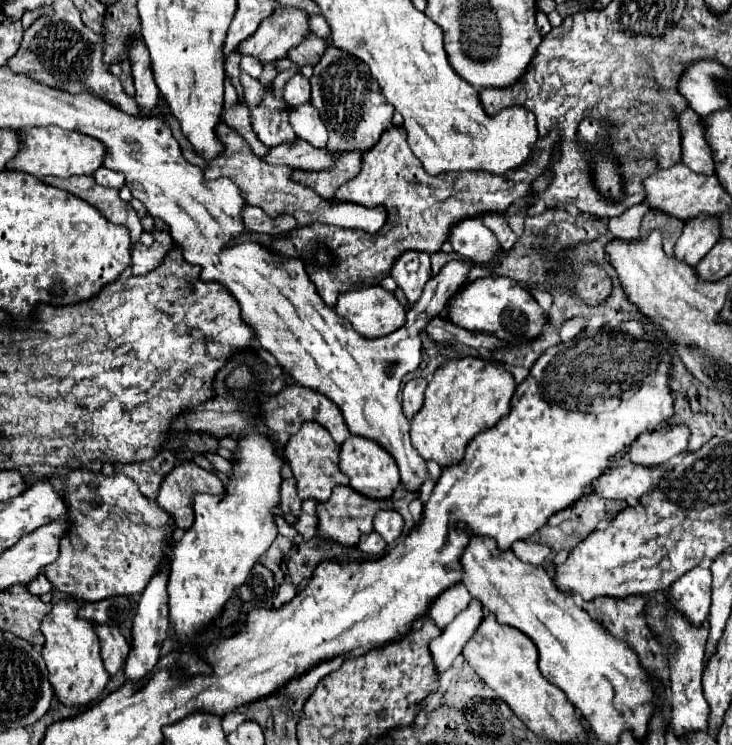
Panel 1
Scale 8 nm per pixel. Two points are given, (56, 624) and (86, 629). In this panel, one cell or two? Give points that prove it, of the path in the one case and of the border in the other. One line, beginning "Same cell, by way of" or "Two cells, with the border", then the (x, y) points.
Same cell, by way of (71, 624)

